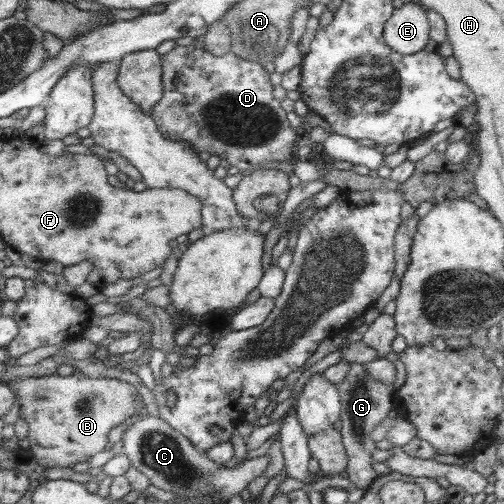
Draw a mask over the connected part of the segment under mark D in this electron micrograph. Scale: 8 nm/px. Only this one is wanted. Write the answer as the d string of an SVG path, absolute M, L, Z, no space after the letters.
M191 44L188 46L176 45L170 52L161 55L161 67L164 94L162 98L156 102L156 106L150 110L149 114L153 117L158 132L161 132L166 140L182 140L184 144L190 144L190 148L192 148L194 152L209 152L210 156L219 156L230 162L231 166L235 166L241 172L248 170L249 166L258 166L258 164L262 164L262 162L292 162L297 159L295 153L299 148L297 143L300 136L296 133L296 130L292 128L288 119L286 119L286 111L280 106L280 101L274 98L269 73L260 63L238 58L234 52L226 53L224 56L214 56L214 54L210 54L210 52L204 50L201 45Z

